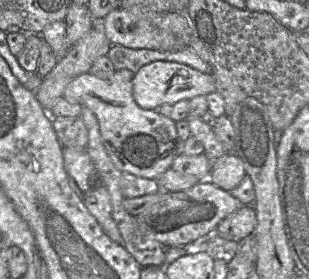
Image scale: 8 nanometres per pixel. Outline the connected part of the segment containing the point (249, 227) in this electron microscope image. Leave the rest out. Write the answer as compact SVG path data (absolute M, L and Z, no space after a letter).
M244 205L220 221L216 233L223 239L241 242L253 234L256 212L253 205Z

